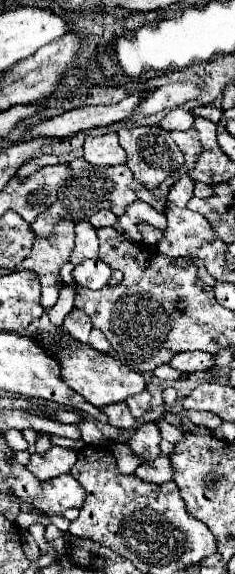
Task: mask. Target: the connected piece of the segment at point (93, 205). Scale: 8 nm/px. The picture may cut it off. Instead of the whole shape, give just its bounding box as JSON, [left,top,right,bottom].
[32,160,132,236]

